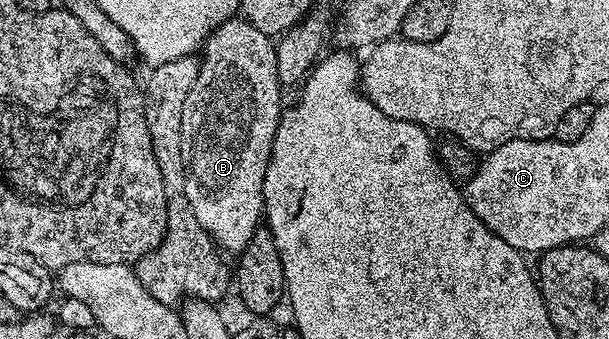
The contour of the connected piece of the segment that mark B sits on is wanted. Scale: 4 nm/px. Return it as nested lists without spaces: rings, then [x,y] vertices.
[[[233,18],[214,29],[202,45],[198,78],[186,94],[180,119],[180,145],[184,155],[184,189],[194,218],[225,253],[238,254],[261,227],[264,215],[264,175],[272,139],[280,121],[282,85],[276,73],[276,44],[243,18]]]

